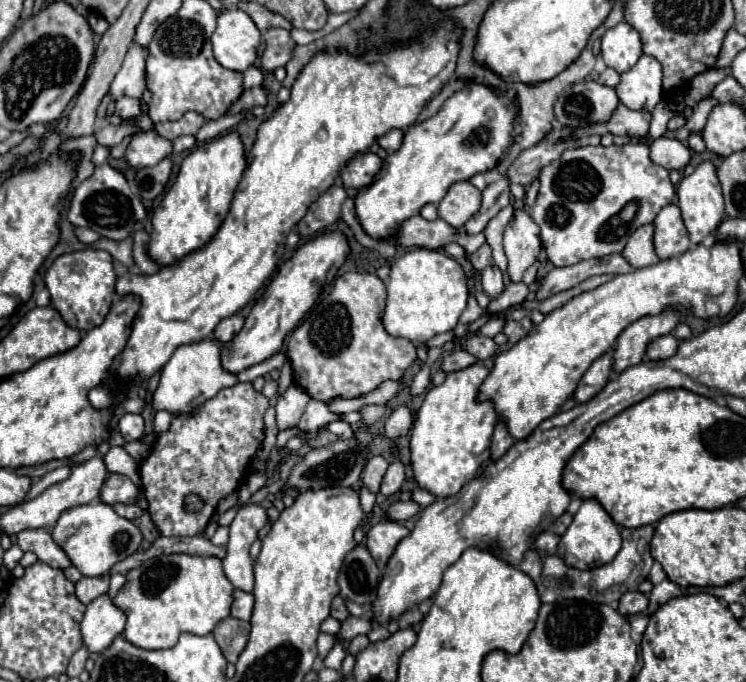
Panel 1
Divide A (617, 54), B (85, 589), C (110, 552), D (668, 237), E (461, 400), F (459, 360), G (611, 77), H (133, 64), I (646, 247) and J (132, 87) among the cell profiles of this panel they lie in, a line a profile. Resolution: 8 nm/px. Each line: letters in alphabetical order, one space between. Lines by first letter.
A
B
C
D
E
F
G
H J
I

